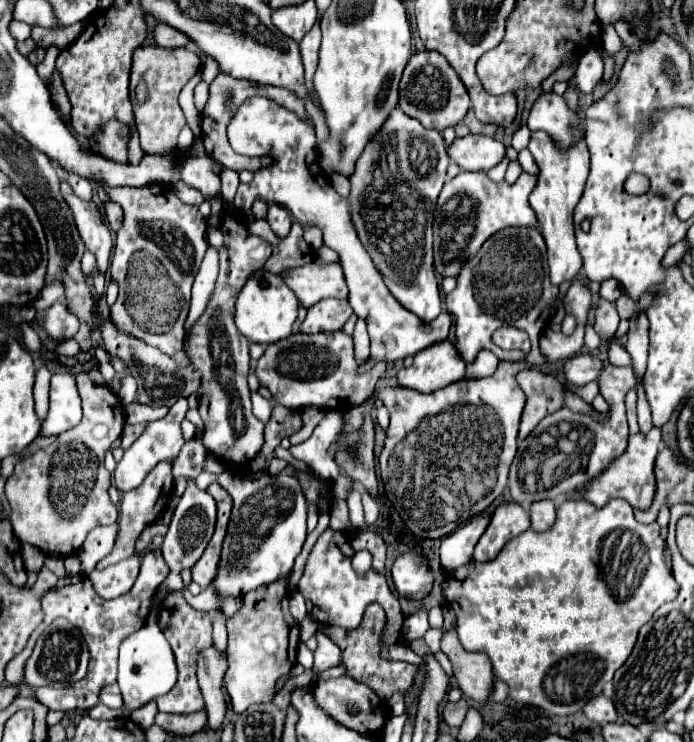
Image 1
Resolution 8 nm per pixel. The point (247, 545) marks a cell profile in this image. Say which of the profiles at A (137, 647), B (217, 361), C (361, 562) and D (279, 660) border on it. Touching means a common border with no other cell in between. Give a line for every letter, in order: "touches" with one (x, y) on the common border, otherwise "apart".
A: apart
B: touches (237, 473)
C: apart
D: touches (265, 585)

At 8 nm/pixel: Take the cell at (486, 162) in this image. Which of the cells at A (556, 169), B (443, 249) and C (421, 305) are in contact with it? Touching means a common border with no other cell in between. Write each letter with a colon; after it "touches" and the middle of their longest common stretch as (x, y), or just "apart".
A: apart
B: touches (473, 170)
C: touches (447, 152)

